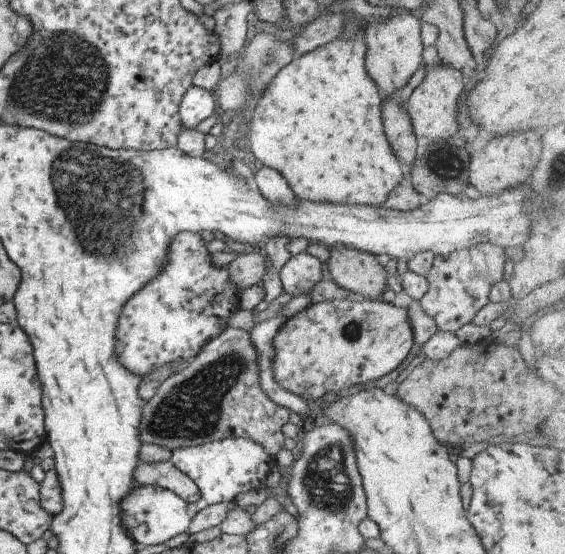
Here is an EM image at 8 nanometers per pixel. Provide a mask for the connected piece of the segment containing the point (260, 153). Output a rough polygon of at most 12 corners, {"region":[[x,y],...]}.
{"region":[[361,36],[293,57],[246,149],[298,199],[402,178]]}

